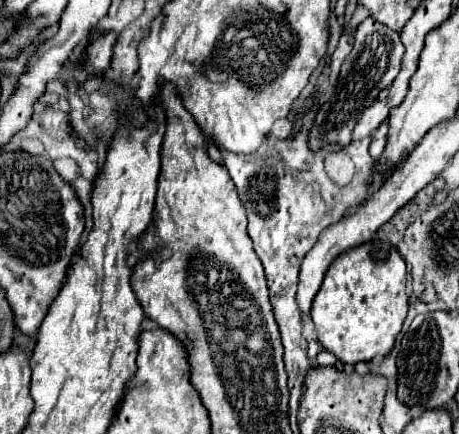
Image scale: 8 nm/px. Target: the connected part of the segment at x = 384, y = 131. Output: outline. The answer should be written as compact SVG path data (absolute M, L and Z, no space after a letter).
M384 121L374 133L372 133L372 143L370 143L370 155L372 159L380 159L384 147L386 147L386 141L388 141L388 121Z

